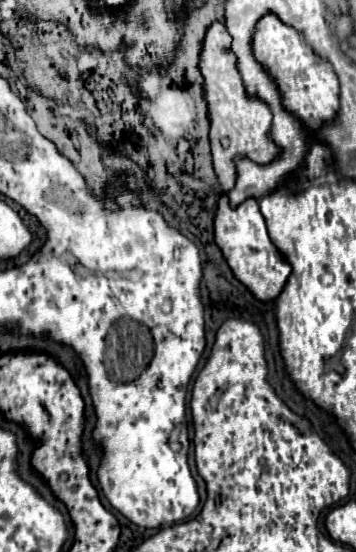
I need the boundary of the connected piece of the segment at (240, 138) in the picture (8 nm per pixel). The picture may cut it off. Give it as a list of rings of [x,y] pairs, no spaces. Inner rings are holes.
[[[214,21],[208,25],[206,35],[202,39],[198,67],[204,79],[204,101],[208,105],[208,117],[210,117],[210,147],[212,147],[214,171],[218,175],[222,189],[230,191],[236,181],[236,171],[232,163],[232,157],[236,153],[246,155],[248,159],[260,165],[270,163],[280,153],[280,149],[268,137],[272,125],[272,113],[264,101],[246,95],[240,73],[236,69],[236,57],[230,51],[230,35],[222,21]],[[222,137],[230,139],[230,147],[224,149],[220,145]]]

